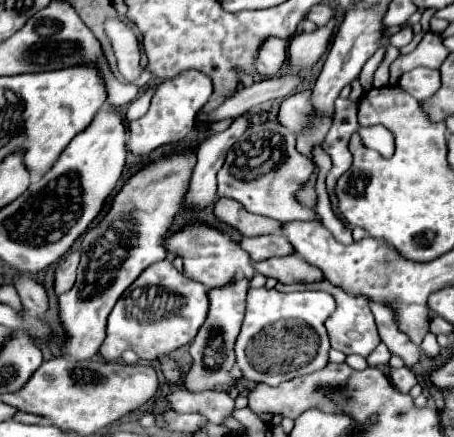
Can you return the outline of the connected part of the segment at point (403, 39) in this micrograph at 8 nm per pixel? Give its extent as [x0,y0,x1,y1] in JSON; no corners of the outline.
[389,28,413,48]

